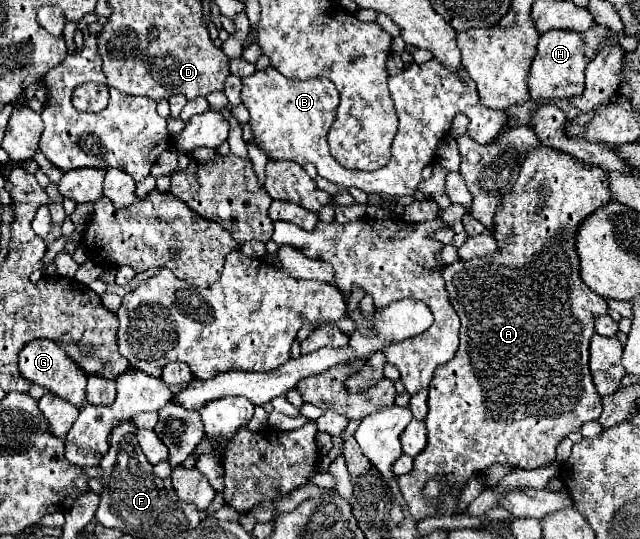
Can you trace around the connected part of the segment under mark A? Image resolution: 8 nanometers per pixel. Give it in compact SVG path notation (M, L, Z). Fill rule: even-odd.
M539 146L535 150L531 150L527 154L527 160L523 160L521 164L521 172L519 172L519 178L517 182L513 184L511 192L501 198L497 210L495 210L495 220L493 220L493 238L497 240L497 250L491 254L491 256L485 256L485 258L473 258L469 262L453 262L449 266L445 266L441 270L441 276L447 284L447 292L449 292L449 302L451 306L455 308L459 320L461 320L461 328L459 328L459 350L455 354L453 360L441 364L439 368L435 368L435 374L433 374L433 380L429 384L429 414L425 418L425 426L427 426L427 446L425 450L415 458L415 470L411 474L405 474L405 476L399 476L397 482L399 482L399 490L405 498L405 504L411 512L411 516L415 516L415 520L423 520L423 518L429 518L429 516L435 516L439 512L437 504L423 496L423 486L425 482L431 478L431 476L441 476L445 472L449 472L447 476L455 478L457 484L465 484L475 472L483 472L487 470L489 466L493 464L509 464L509 466L515 466L515 468L523 468L523 470L535 470L535 468L541 468L541 466L547 466L551 462L555 462L555 450L557 446L561 444L561 440L571 434L571 432L577 432L585 422L591 422L591 420L597 420L603 412L603 406L601 406L601 396L593 384L593 378L591 378L591 372L589 372L589 342L595 334L595 318L601 318L601 316L607 316L609 312L609 306L605 302L605 298L599 298L597 292L589 290L587 284L581 280L579 276L579 256L577 256L577 248L575 248L575 236L579 232L579 226L583 224L583 220L587 216L591 216L595 210L599 210L601 206L609 204L611 202L611 188L609 188L609 176L601 170L601 168L595 168L595 166L589 166L589 164L579 164L577 158L569 156L569 154L563 154L559 150L553 150L553 148L545 148L545 146Z

